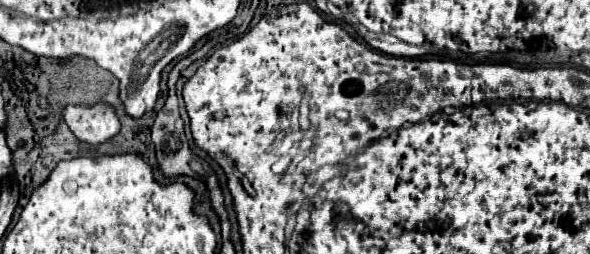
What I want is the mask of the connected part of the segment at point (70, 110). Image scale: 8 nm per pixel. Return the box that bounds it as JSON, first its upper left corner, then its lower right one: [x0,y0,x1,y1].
[63,104,121,144]

